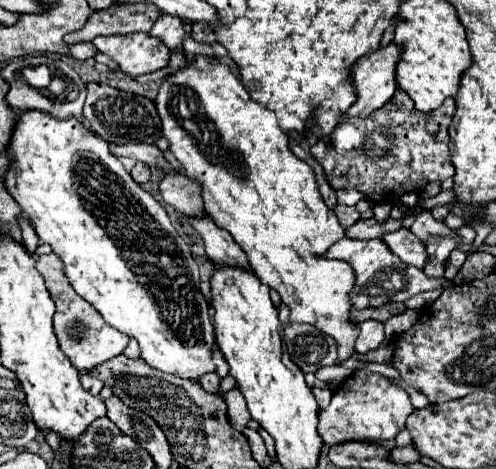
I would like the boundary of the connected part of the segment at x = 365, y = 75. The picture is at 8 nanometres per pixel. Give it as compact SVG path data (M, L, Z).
M391 43L383 49L369 51L353 65L351 79L357 89L357 101L345 115L367 117L393 97L393 93L397 91L395 71L399 59L399 47Z

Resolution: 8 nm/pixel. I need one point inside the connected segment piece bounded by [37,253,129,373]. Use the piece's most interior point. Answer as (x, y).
(88, 341)

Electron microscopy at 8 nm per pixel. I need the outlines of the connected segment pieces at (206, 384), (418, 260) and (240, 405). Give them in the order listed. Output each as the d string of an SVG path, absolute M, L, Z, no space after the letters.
M215 373L203 375L203 379L201 379L199 383L201 383L201 387L203 387L205 391L209 391L209 393L219 393L219 383L221 383L221 379L219 379Z
M399 229L391 235L385 235L383 241L391 247L391 251L407 265L413 265L413 267L419 267L423 269L429 255L425 251L425 245L423 241L419 241L409 229Z
M231 389L229 393L225 393L225 401L227 401L227 417L231 421L231 427L235 427L237 431L243 431L251 417L249 417L249 411L247 411L241 391Z

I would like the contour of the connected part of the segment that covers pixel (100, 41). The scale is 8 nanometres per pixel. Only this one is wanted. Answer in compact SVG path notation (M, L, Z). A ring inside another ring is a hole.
M149 33L97 37L93 45L117 61L119 69L131 77L167 67L171 55L169 47L159 37L153 37Z

